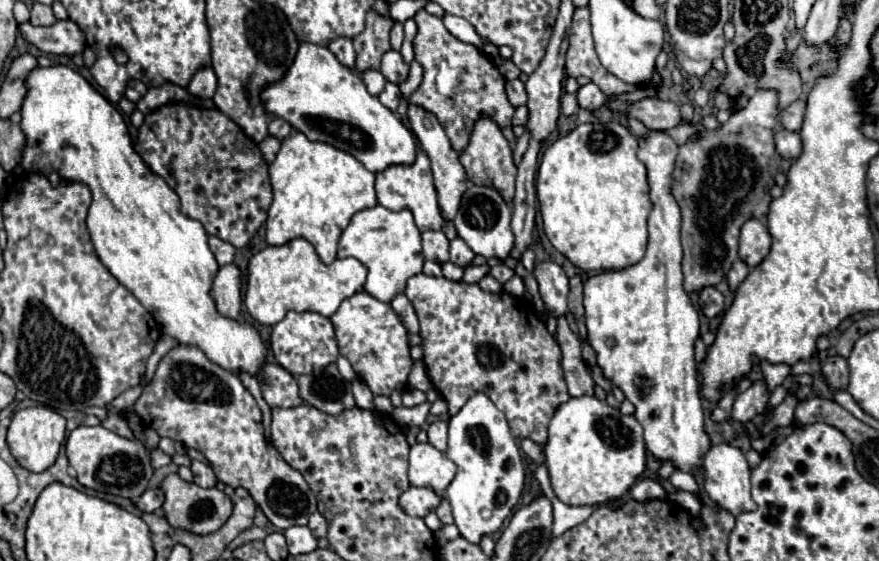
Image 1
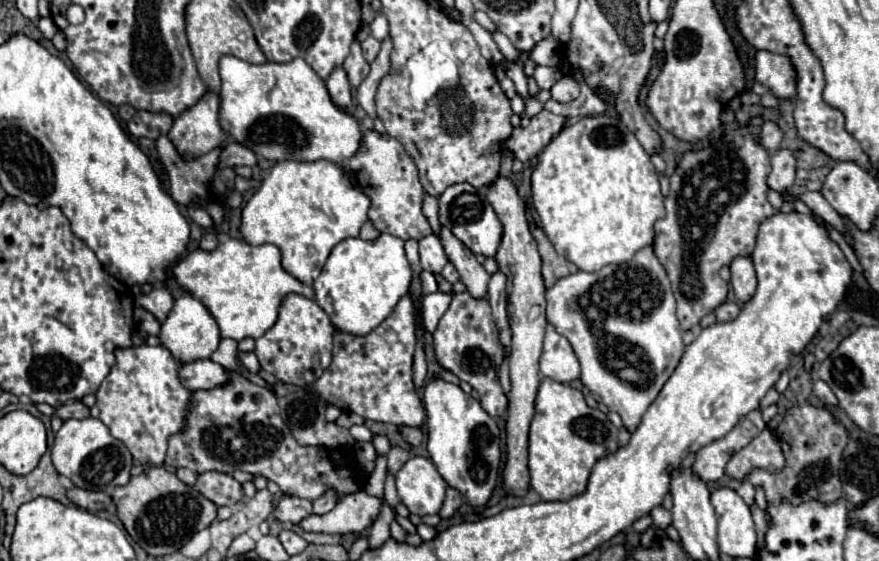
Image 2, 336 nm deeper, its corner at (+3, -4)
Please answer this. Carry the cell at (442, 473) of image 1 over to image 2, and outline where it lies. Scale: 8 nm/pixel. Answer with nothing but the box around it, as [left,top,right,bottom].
[396,456,446,516]

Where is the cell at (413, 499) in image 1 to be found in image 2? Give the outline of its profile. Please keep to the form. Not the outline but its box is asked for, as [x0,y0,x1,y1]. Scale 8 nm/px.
[300,492,384,534]

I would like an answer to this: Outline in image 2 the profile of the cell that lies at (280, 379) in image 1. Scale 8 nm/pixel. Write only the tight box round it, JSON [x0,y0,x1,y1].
[180,360,230,390]

